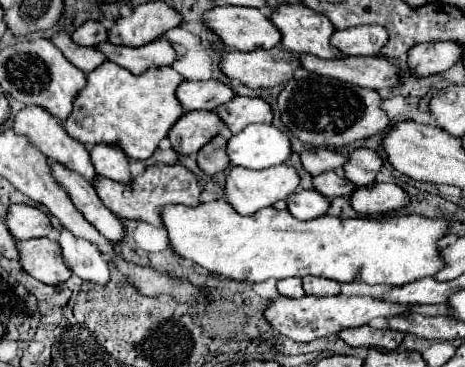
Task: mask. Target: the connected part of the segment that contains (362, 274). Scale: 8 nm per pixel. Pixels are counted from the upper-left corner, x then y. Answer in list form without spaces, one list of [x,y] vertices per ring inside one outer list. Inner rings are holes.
[[[215,200],[199,206],[163,206],[163,226],[169,234],[169,246],[181,258],[187,258],[205,270],[243,282],[263,282],[269,278],[281,280],[291,276],[321,276],[335,282],[363,282],[363,284],[387,284],[405,286],[415,280],[435,276],[443,270],[443,256],[439,240],[447,234],[447,220],[425,218],[417,214],[395,214],[379,218],[335,218],[319,216],[315,220],[297,220],[289,210],[263,208],[253,216],[239,216],[225,200]]]

